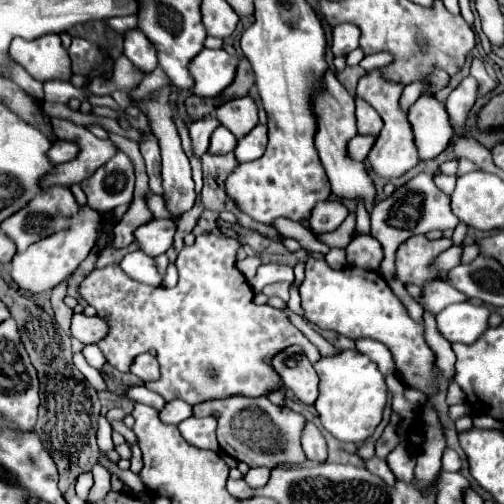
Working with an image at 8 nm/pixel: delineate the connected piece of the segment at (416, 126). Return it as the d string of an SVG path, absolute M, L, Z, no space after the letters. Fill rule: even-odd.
M418 98L408 112L408 122L412 124L414 144L420 160L432 160L448 148L452 128L444 104L436 98Z

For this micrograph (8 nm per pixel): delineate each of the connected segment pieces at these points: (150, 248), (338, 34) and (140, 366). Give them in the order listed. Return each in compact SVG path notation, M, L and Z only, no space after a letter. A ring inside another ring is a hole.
M150 220L148 224L142 224L142 228L136 228L136 244L144 254L158 256L164 254L172 246L172 238L176 232L174 220Z
M338 24L332 32L332 52L334 56L346 56L358 48L360 30L354 24Z
M144 352L144 354L136 356L136 360L132 362L130 372L132 372L132 374L136 374L138 378L142 378L144 382L148 382L148 380L156 380L156 378L158 378L158 374L160 374L156 358L154 358L152 354L148 354L148 352Z

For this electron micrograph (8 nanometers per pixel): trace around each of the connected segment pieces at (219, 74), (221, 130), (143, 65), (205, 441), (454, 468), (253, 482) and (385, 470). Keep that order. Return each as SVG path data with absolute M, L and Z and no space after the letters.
M202 50L190 60L190 76L194 80L192 94L196 96L218 96L234 78L238 58L224 50Z
M218 126L218 128L212 132L208 152L224 154L224 152L232 152L234 148L236 148L236 138L232 136L232 132L228 132L224 126Z
M130 30L124 36L124 54L140 72L150 74L158 66L156 50L140 30Z
M186 418L178 424L180 434L184 438L190 438L190 444L198 446L198 448L208 448L218 452L220 446L216 442L216 418Z
M446 448L444 454L442 454L442 468L444 470L450 470L450 472L458 472L460 470L460 458L454 450Z
M250 468L248 474L244 476L244 482L250 488L260 488L260 486L264 486L268 482L268 476L270 476L268 468Z
M370 458L370 460L366 460L366 468L372 472L372 474L376 474L376 476L380 476L388 486L392 486L392 484L396 484L396 478L394 478L394 474L392 474L392 470L388 468L388 464L386 464L386 460L380 460L380 458Z

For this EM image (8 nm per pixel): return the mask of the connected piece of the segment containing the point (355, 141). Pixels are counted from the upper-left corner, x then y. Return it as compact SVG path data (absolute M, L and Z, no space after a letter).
M354 136L350 142L348 142L348 156L352 156L352 160L364 160L366 154L370 152L374 144L374 136Z

